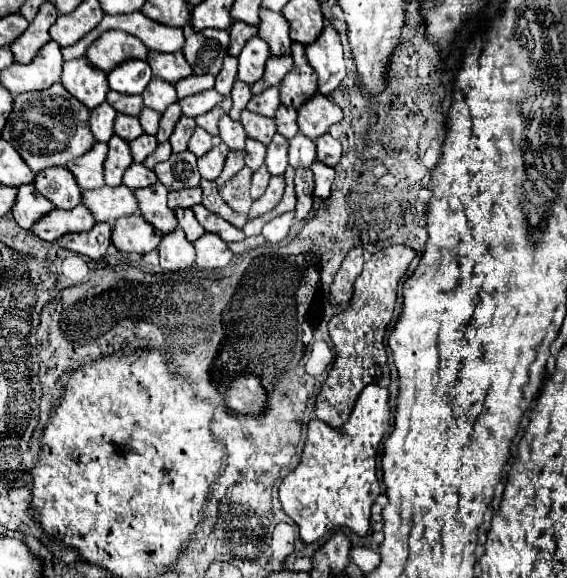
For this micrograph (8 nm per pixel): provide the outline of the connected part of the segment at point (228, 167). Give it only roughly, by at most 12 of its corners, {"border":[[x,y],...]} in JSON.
{"border":[[231,151],[217,185],[229,181],[243,169],[243,151]]}

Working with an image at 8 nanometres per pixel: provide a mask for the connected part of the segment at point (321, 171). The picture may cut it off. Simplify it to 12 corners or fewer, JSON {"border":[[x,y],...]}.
{"border":[[311,165],[315,175],[315,195],[329,197],[333,167]]}

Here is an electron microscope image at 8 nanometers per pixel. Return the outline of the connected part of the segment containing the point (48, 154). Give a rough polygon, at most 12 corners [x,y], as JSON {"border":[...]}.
{"border":[[61,83],[15,95],[1,137],[35,173],[89,153],[89,109]]}

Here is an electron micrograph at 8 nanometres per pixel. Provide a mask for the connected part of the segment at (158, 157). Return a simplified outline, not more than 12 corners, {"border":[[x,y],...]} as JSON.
{"border":[[161,143],[143,163],[153,169],[171,155],[171,145]]}

